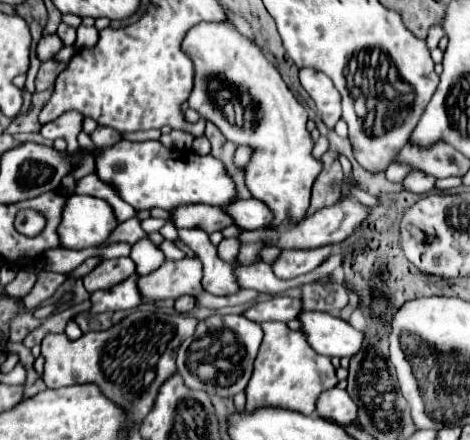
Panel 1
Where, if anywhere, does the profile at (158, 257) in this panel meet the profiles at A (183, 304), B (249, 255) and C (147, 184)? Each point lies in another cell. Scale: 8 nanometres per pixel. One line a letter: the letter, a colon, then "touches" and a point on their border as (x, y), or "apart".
A: apart
B: apart
C: apart

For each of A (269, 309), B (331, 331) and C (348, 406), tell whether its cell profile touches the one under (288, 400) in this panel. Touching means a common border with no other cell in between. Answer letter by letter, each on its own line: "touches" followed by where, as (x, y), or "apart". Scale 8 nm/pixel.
A: touches (274, 320)
B: touches (312, 346)
C: touches (320, 395)

